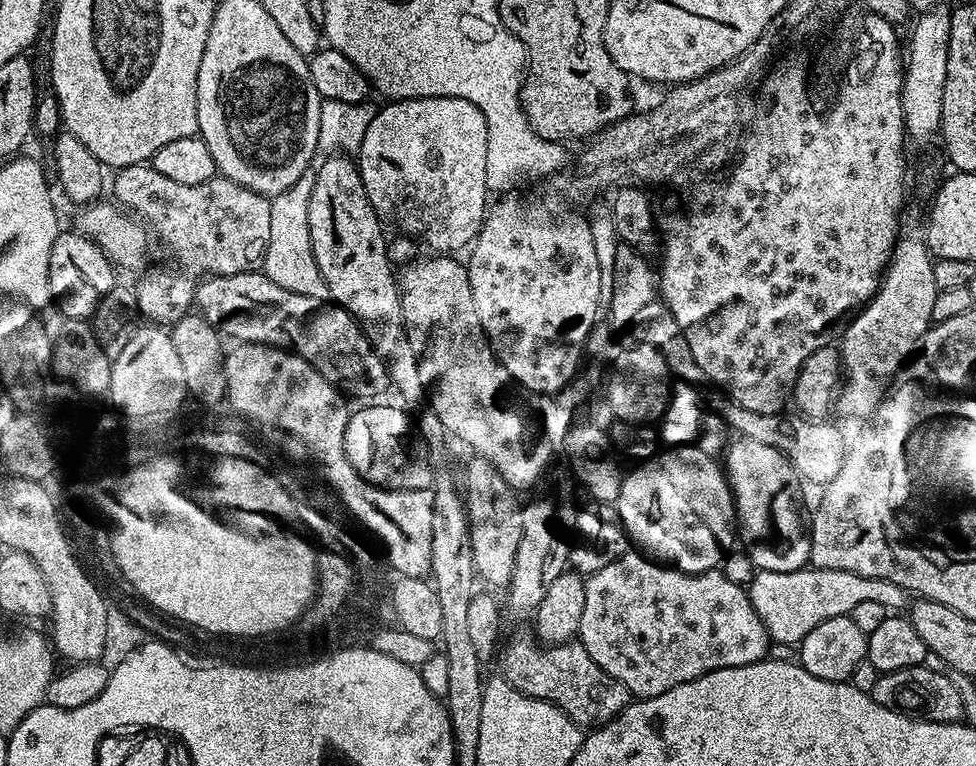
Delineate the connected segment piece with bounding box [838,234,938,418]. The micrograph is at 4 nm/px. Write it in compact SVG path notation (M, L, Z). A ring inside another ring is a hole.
M901 235L896 241L896 251L884 270L880 287L872 299L851 317L852 325L845 330L844 341L838 344L842 361L838 412L840 408L844 416L867 418L876 411L893 383L892 375L903 366L904 359L915 348L917 351L918 345L928 333L933 323L937 291L934 256L925 237Z

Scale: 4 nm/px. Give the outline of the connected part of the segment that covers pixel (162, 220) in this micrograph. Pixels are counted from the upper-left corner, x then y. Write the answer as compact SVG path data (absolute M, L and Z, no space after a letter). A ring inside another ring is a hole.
M145 162L142 164L135 164L134 166L126 166L125 168L119 169L115 173L116 181L111 181L110 192L114 195L115 203L119 204L121 208L135 214L145 225L150 226L151 231L158 239L164 243L164 248L168 251L168 256L172 261L169 262L165 268L160 268L157 272L145 271L137 284L134 284L134 291L136 294L136 306L139 315L143 317L145 321L151 322L157 326L171 326L178 323L183 316L189 315L193 311L196 302L196 286L201 280L209 276L229 276L230 274L242 274L243 272L254 272L257 271L264 263L264 255L266 254L266 246L270 242L270 206L272 205L271 199L262 194L258 194L254 190L250 190L246 186L242 186L238 182L228 180L222 175L215 175L211 180L202 182L198 186L182 186L182 182L173 182L171 178L166 178L166 174L160 174L158 170L152 168L151 163Z

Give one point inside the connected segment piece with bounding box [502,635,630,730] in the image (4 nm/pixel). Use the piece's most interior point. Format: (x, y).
(563, 674)

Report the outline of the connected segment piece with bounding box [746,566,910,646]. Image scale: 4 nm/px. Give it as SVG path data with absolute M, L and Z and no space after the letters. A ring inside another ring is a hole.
M805 566L793 572L757 571L746 591L769 637L777 644L799 645L800 641L830 618L847 616L858 602L882 602L890 610L909 607L910 596L902 586L882 578L866 578L846 570Z

